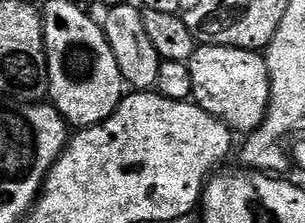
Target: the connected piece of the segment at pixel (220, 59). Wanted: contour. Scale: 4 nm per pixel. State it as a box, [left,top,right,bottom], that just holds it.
[187,46,270,132]

